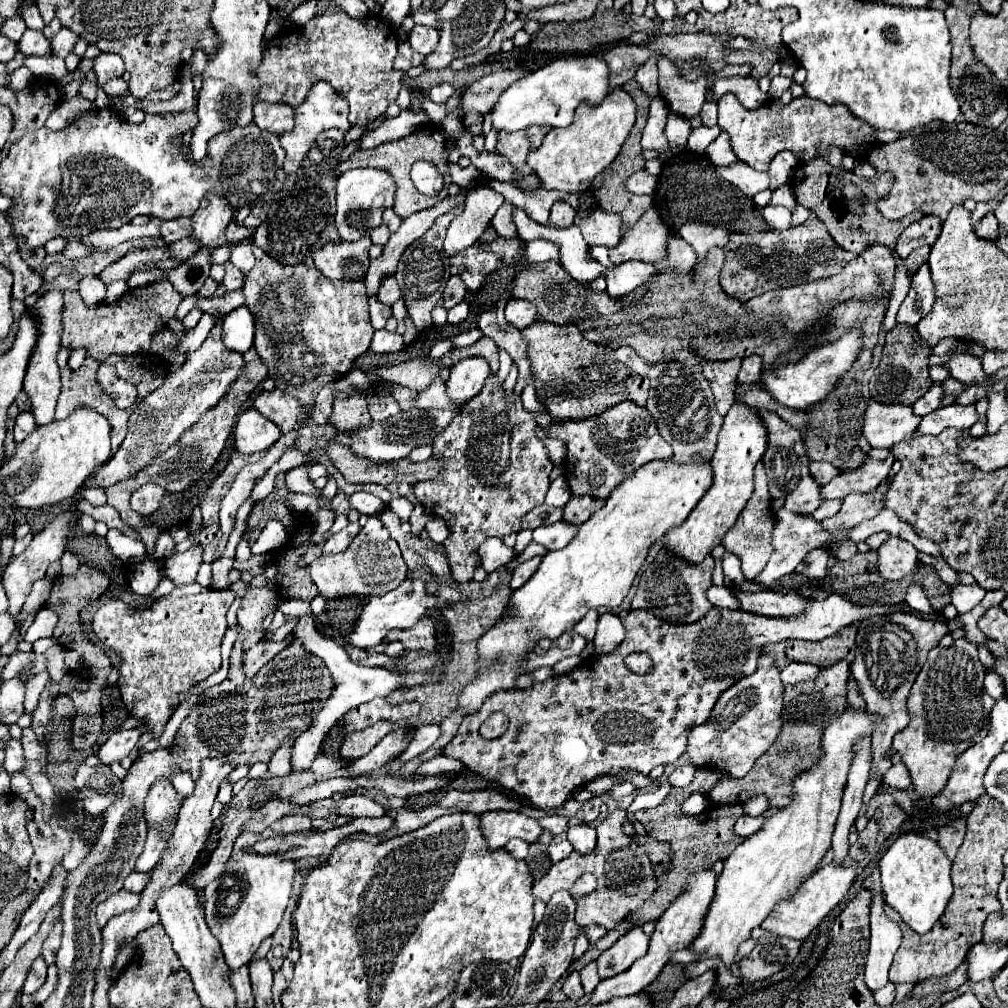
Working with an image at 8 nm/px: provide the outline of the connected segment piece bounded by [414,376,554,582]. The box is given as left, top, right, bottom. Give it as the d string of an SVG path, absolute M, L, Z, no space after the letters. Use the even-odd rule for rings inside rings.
M490 376L484 390L476 398L466 402L458 416L452 418L450 426L434 438L432 456L440 460L442 468L436 478L418 482L414 486L414 494L430 516L440 516L450 528L450 536L442 546L446 550L450 572L456 582L472 580L476 568L482 562L478 548L486 538L504 538L508 534L516 534L520 530L522 518L532 508L544 504L554 464L548 458L544 442L536 436L536 426L538 424L534 416L524 410L522 400L516 394L506 394L504 388L498 384L498 378Z

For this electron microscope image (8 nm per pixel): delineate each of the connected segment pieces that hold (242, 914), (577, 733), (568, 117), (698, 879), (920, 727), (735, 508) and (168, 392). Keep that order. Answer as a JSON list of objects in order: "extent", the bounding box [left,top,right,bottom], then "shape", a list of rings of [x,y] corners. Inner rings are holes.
[{"extent":[204,848,294,970],"shape":[[[244,848],[234,850],[224,874],[204,888],[206,924],[222,944],[230,970],[248,964],[262,940],[276,932],[290,900],[294,874],[294,860],[284,860],[276,854],[256,856]]]},{"extent":[444,594,896,810],"shape":[[[832,594],[828,598],[814,598],[806,606],[802,616],[782,620],[764,618],[742,610],[734,612],[712,608],[700,622],[674,626],[648,614],[646,610],[630,610],[624,618],[626,638],[614,652],[606,656],[588,656],[574,672],[552,676],[540,684],[534,682],[532,688],[498,690],[490,694],[478,712],[464,718],[458,734],[452,738],[448,748],[444,748],[444,754],[464,762],[470,770],[482,774],[484,780],[498,782],[506,790],[524,796],[526,800],[530,800],[532,806],[540,810],[556,810],[570,798],[576,788],[588,784],[598,776],[616,776],[622,772],[650,774],[650,770],[660,764],[672,764],[684,752],[692,726],[708,720],[716,698],[728,686],[732,686],[732,682],[738,682],[740,678],[756,672],[760,652],[768,642],[780,642],[790,638],[822,640],[826,636],[832,636],[836,630],[854,624],[856,620],[896,610],[896,606],[856,606],[838,594]],[[632,652],[648,652],[654,662],[654,670],[646,676],[632,674],[624,664],[624,658]],[[492,712],[506,714],[510,726],[500,738],[486,740],[480,738],[478,728]]]},{"extent":[492,54,610,132],"shape":[[[586,54],[586,56],[564,56],[558,58],[540,70],[522,78],[522,82],[514,82],[498,100],[492,110],[492,128],[516,132],[524,130],[532,124],[548,124],[548,126],[568,126],[572,122],[574,110],[578,104],[588,102],[590,106],[598,106],[610,92],[608,86],[610,70],[602,56]]]},{"extent":[588,870,716,1006],"shape":[[[706,870],[706,872],[698,872],[698,874],[692,874],[690,880],[688,880],[688,886],[684,890],[684,894],[680,894],[672,904],[670,908],[660,916],[660,920],[656,922],[656,930],[654,934],[650,936],[650,946],[648,946],[648,952],[646,956],[638,958],[624,974],[618,974],[618,976],[612,976],[608,980],[602,980],[594,994],[590,996],[588,1004],[590,1006],[596,1006],[596,1004],[604,1004],[616,996],[634,996],[638,992],[642,992],[646,986],[650,986],[650,982],[654,978],[658,978],[658,974],[662,972],[662,968],[668,964],[670,956],[676,952],[676,950],[684,950],[688,948],[688,944],[692,944],[692,938],[696,938],[704,926],[704,916],[708,912],[708,906],[714,898],[714,888],[716,888],[716,874],[714,870]]]},{"extent":[892,638,996,796],"shape":[[[966,638],[954,640],[950,648],[936,646],[930,650],[908,696],[910,724],[892,742],[892,748],[900,752],[902,762],[910,770],[912,784],[920,796],[936,796],[948,780],[956,758],[988,734],[990,712],[996,700],[986,694],[984,676],[986,668],[978,660],[978,648],[968,644]]]},{"extent":[664,402,766,564],"shape":[[[734,402],[734,406],[724,418],[724,426],[718,434],[718,448],[712,456],[714,484],[708,490],[708,494],[698,502],[696,510],[692,510],[692,514],[676,530],[666,534],[664,546],[668,552],[676,554],[684,562],[700,564],[716,546],[722,544],[724,534],[736,522],[754,490],[754,466],[762,458],[764,450],[766,450],[764,424],[760,424],[756,410],[746,408],[740,402]]]},{"extent":[84,320,242,488],"shape":[[[218,320],[218,324],[210,330],[206,342],[198,350],[190,352],[184,364],[176,372],[172,372],[158,390],[154,390],[144,402],[136,404],[128,420],[128,434],[120,450],[100,468],[96,476],[88,478],[84,486],[108,488],[136,474],[136,470],[142,470],[152,458],[156,458],[156,454],[162,454],[168,446],[172,446],[172,442],[176,442],[180,434],[188,430],[188,426],[192,426],[200,418],[200,414],[204,414],[204,410],[216,406],[216,402],[224,396],[242,368],[242,354],[236,354],[222,346],[220,332],[222,320]]]}]

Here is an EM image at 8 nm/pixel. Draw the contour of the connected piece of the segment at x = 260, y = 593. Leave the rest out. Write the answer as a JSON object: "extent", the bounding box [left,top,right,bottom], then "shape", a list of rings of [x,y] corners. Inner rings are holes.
{"extent":[238,586,280,632],"shape":[[[266,586],[250,588],[238,608],[238,624],[248,632],[260,632],[264,618],[274,612],[280,601],[278,594]]]}

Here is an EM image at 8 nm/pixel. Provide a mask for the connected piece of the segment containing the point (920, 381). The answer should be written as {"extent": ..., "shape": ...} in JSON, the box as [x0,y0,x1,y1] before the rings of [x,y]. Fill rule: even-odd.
{"extent":[870,324,932,404],"shape":[[[896,324],[886,334],[886,344],[882,352],[882,360],[878,368],[874,370],[874,376],[870,380],[870,396],[874,402],[880,404],[914,404],[918,398],[922,398],[930,386],[932,378],[928,374],[928,358],[932,354],[932,348],[920,338],[914,326],[910,324]]]}

